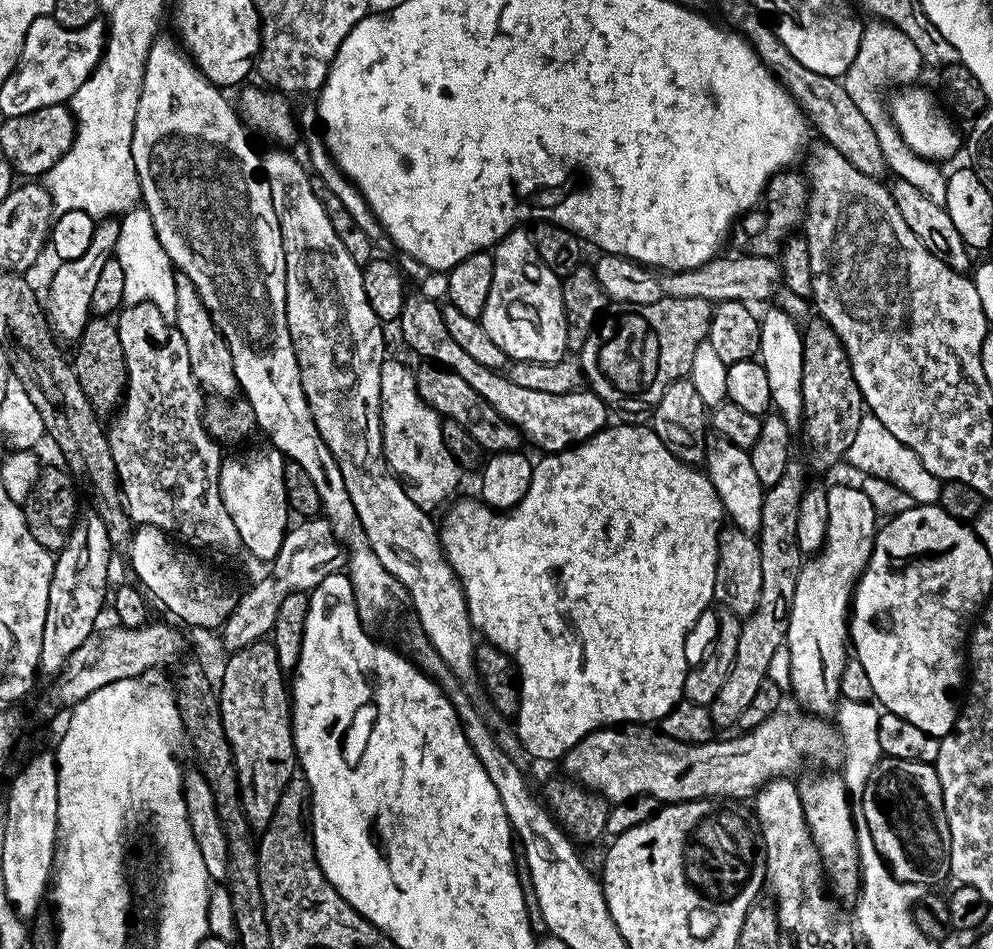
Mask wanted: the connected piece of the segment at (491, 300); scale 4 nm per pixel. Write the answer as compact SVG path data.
M523 227L515 228L514 231L508 232L500 243L495 245L492 252L492 261L494 262L494 278L490 286L490 294L486 298L486 306L484 313L480 316L480 325L486 330L486 334L490 334L490 338L494 342L494 346L498 346L498 350L502 350L512 360L529 360L530 362L558 362L565 359L568 347L568 319L566 318L566 310L564 309L564 286L561 277L554 274L554 270L550 270L550 266L546 266L546 262L542 262L542 258L538 258L538 250L532 241L531 231L525 230Z

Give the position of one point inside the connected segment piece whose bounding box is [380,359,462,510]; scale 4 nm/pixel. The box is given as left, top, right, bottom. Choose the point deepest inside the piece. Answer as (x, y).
(414, 448)

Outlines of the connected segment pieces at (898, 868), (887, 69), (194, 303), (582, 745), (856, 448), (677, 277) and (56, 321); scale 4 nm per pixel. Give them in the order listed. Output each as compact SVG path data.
M884 756L866 782L862 809L878 854L899 880L931 886L949 875L950 830L933 765Z
M868 22L864 24L864 33L862 42L858 46L858 54L854 54L854 62L850 66L850 70L844 73L842 83L846 94L850 94L850 98L854 98L854 106L858 106L858 110L862 110L862 118L866 118L866 122L870 122L874 134L877 135L878 145L885 155L887 167L892 172L896 171L895 175L899 179L910 182L918 190L922 190L922 194L934 198L934 202L943 204L946 198L946 176L943 171L940 173L941 165L924 160L918 154L914 154L910 150L910 146L906 146L906 142L900 137L900 131L892 123L885 101L884 104L880 101L884 96L884 88L890 87L891 84L908 86L919 81L916 79L920 76L920 68L924 67L925 62L918 54L918 46L914 46L914 42L910 42L910 38L906 38L906 34L902 34L902 30L898 30L892 24Z
M182 273L175 276L175 317L174 324L183 336L190 353L190 362L201 387L220 398L233 397L239 389L237 376L234 374L233 358L228 343L212 320L211 312L202 302L197 288L190 278Z
M778 710L757 728L740 734L744 736L732 736L729 740L713 738L699 744L675 740L647 724L597 728L564 753L563 775L601 796L609 805L625 804L627 800L636 800L639 796L653 796L664 804L681 804L691 800L751 801L769 780L795 777L794 774L803 766L804 759L815 754L816 735L820 732L821 721L808 714L799 715L787 716L784 710Z
M866 414L862 418L858 432L855 434L844 460L846 464L849 463L858 470L857 473L878 477L883 483L904 490L906 494L910 495L913 503L934 504L939 501L942 482L930 474L914 450L899 442L894 434L890 434L876 416Z
M722 254L697 268L687 268L681 272L669 272L663 277L663 295L674 298L702 298L714 306L722 302L740 300L751 305L752 300L768 300L777 295L782 288L782 273L779 259L770 256L749 256Z
M101 219L94 230L94 242L90 242L86 254L82 254L82 258L61 260L55 265L56 273L53 274L52 281L48 284L46 315L49 328L61 341L79 341L83 337L89 319L93 315L94 285L98 283L98 278L102 274L102 266L106 266L106 262L113 259L119 233L119 219Z

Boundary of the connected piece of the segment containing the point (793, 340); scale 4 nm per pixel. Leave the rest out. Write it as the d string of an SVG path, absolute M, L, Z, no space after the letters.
M773 306L762 312L760 320L760 351L758 359L766 370L766 378L770 381L770 398L772 408L793 430L802 424L804 407L802 406L802 346L804 338L802 328L794 317L779 306Z

